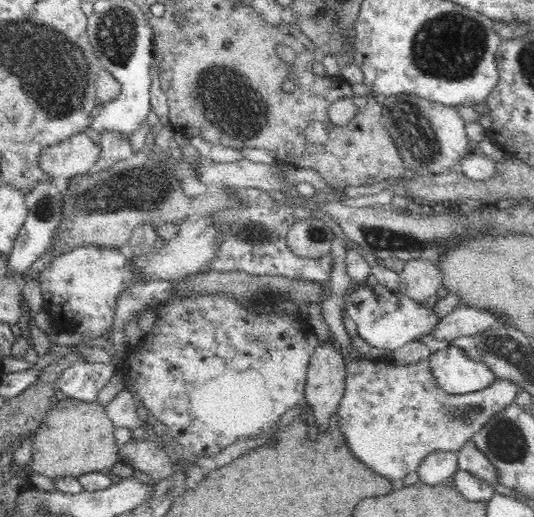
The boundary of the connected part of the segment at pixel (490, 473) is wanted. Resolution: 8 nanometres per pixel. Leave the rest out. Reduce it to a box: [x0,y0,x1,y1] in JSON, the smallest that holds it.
[458,439,499,487]

